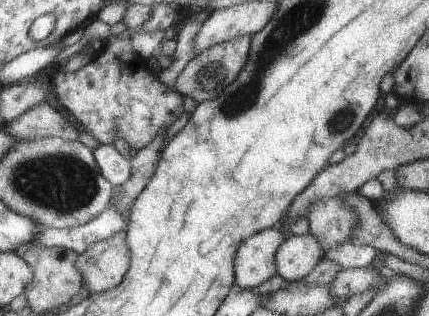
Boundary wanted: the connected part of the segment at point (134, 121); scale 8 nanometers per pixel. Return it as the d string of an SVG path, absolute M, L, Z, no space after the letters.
M127 29L118 36L111 36L104 47L95 54L95 58L77 72L62 72L55 76L53 85L54 103L61 107L79 126L104 144L112 144L112 136L119 136L127 140L137 152L145 148L159 128L173 124L184 113L183 96L171 86L160 82L149 71L145 59L136 56L131 38L134 36L132 29Z

